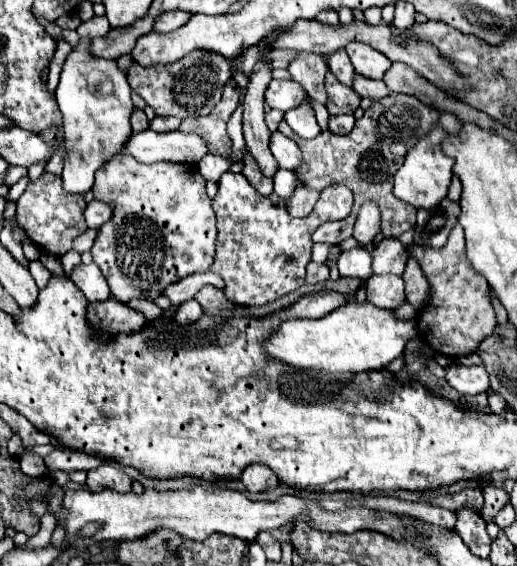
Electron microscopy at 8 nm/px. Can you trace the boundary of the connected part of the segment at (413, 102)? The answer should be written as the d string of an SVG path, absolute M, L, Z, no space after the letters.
M390 94L378 102L374 102L360 120L356 120L354 130L346 136L338 136L332 132L320 132L314 140L304 140L298 138L290 126L282 120L280 122L280 132L288 138L294 138L294 142L300 146L302 150L302 166L296 170L296 192L292 194L292 198L286 200L286 208L292 216L308 216L322 190L332 186L332 184L346 184L352 192L354 192L354 208L352 214L346 216L344 220L336 220L336 222L326 222L320 224L314 232L312 232L312 240L314 242L328 242L328 244L338 244L340 240L352 236L352 228L354 228L354 220L358 216L358 208L364 200L376 200L382 212L382 234L386 238L392 236L400 236L402 232L410 230L416 226L416 208L412 208L410 204L404 204L404 200L396 200L396 196L392 196L392 180L394 174L398 172L400 164L404 162L404 156L408 152L408 148L412 144L416 144L440 118L440 114L422 104L418 98L414 96L406 96L406 94Z

